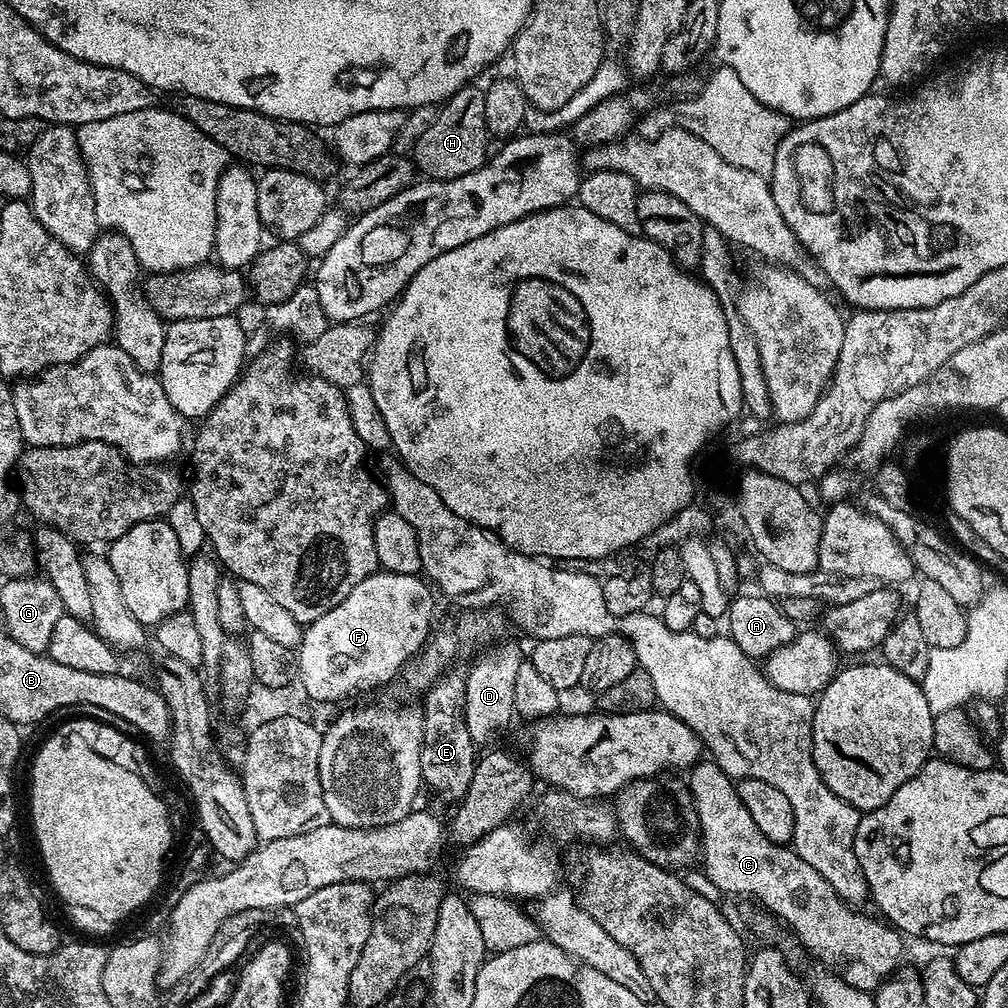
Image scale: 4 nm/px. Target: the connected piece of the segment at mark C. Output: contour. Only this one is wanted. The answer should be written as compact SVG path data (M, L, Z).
M704 758L692 765L686 776L688 791L692 793L692 802L696 808L696 819L700 842L699 859L704 859L702 871L719 892L733 892L736 896L757 896L773 917L781 916L796 931L796 936L808 947L808 952L816 960L825 964L829 973L838 975L850 986L862 992L872 994L881 983L892 976L901 967L900 959L904 956L904 944L901 933L887 923L870 920L862 916L860 911L845 904L840 895L810 866L802 862L802 858L791 847L775 844L754 826L754 818L750 818L750 810L742 802L736 792L733 777L727 776L711 759Z

